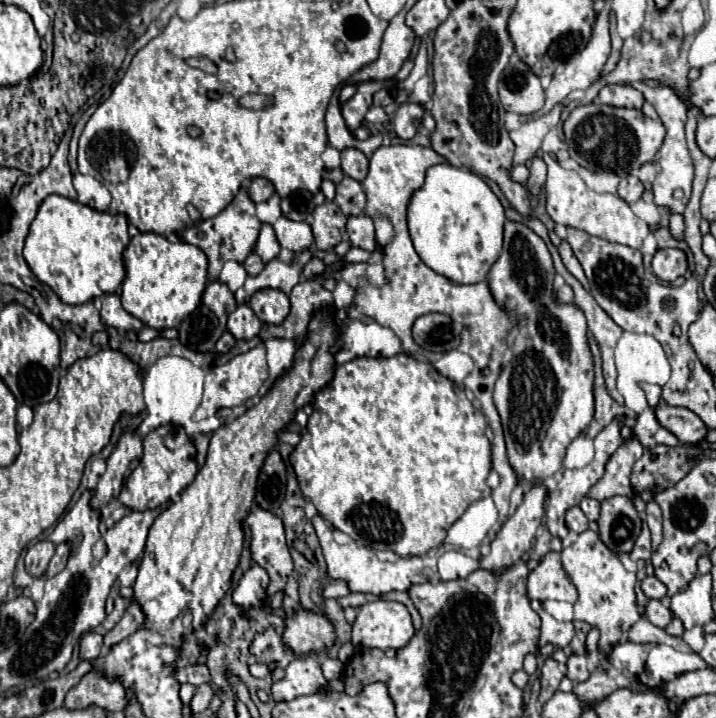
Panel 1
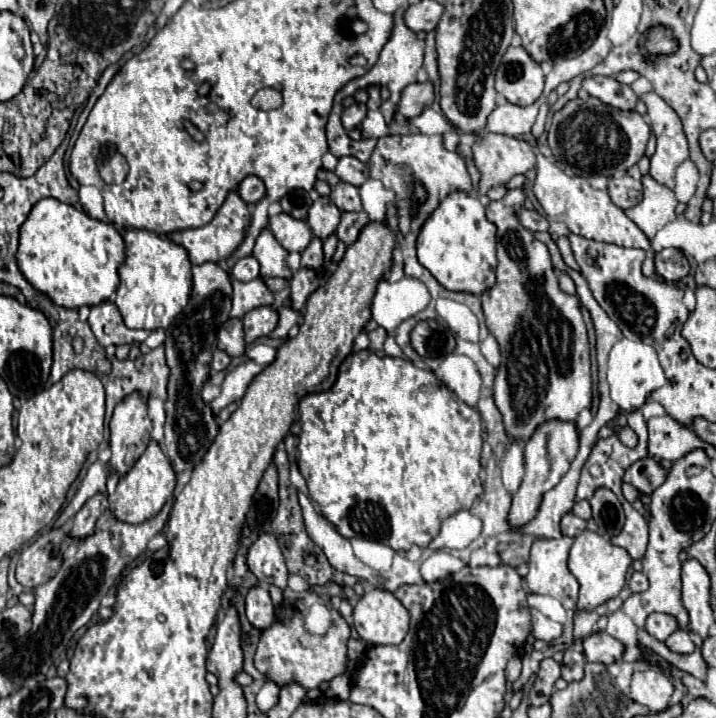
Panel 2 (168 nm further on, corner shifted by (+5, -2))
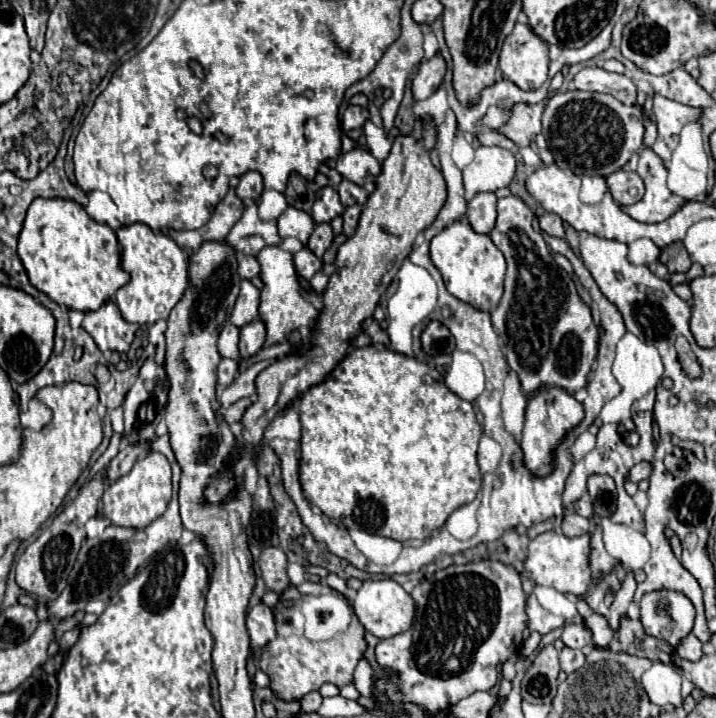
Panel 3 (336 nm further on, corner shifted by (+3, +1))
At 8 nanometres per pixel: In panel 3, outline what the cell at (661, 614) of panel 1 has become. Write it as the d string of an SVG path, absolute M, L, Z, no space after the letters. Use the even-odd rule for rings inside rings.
M661 590L661 592L649 592L641 598L641 624L645 628L645 632L649 636L661 638L665 640L669 646L677 646L677 642L687 636L693 628L693 616L695 616L695 608L693 604L681 596L679 592L669 592L669 590Z

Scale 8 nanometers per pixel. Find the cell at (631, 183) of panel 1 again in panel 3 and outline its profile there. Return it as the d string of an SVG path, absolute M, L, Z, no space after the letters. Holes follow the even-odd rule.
M617 170L611 176L607 176L607 186L617 204L635 204L641 200L645 186L637 172L625 172Z

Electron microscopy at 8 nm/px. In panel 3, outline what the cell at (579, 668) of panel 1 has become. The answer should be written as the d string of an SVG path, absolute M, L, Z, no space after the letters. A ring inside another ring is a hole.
M563 648L563 652L559 654L559 662L561 662L561 670L571 674L577 668L581 668L585 664L585 654L581 650L573 650L573 648Z

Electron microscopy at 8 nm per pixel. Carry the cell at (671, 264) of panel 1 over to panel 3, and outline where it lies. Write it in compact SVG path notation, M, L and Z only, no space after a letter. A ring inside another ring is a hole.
M673 242L661 250L661 262L669 268L669 272L687 272L691 268L689 254L685 252L685 246L681 242Z

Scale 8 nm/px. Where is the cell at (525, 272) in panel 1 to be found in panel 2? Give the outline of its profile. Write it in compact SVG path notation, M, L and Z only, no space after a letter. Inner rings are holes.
M511 189L503 199L499 201L489 201L489 205L485 207L485 213L487 213L487 219L497 227L497 259L499 259L499 265L497 265L497 283L495 287L491 287L489 291L485 291L481 295L481 301L483 301L483 311L485 311L485 323L487 323L487 329L489 333L497 339L499 347L501 347L501 365L497 369L497 377L495 377L495 405L499 407L501 415L503 415L503 421L505 421L505 429L509 435L513 435L515 439L519 441L527 441L535 427L541 423L541 421L547 421L547 419L561 419L561 421L575 421L579 411L589 407L591 405L591 373L589 373L589 341L587 341L587 329L585 329L585 323L583 323L583 317L581 317L581 309L579 309L579 299L573 297L573 295L567 295L559 289L559 283L557 283L557 275L555 275L555 269L551 265L551 257L549 257L549 249L545 243L537 241L533 237L533 233L529 229L525 229L519 219L517 219L517 211L523 207L523 201L525 201L525 195L521 189Z

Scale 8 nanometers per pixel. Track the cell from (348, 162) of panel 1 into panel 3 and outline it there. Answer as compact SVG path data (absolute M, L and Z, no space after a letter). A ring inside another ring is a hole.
M353 148L351 152L339 154L335 170L343 178L363 186L367 182L375 182L375 178L381 174L381 164L367 150Z

